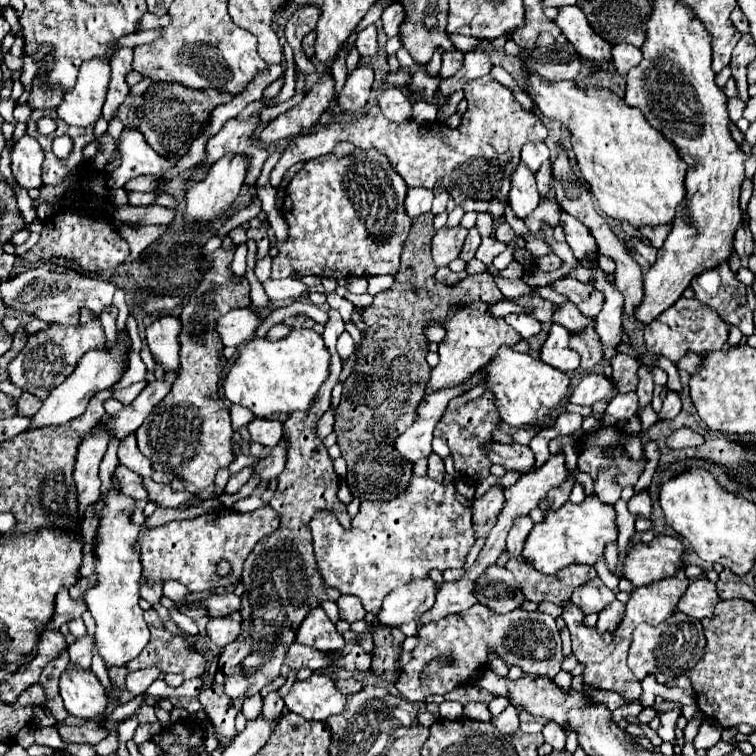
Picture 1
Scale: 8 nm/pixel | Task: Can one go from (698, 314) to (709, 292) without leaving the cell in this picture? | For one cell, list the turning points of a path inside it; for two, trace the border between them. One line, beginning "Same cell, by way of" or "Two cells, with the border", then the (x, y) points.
Two cells, with the border (694, 298), (698, 299), (703, 305), (708, 305), (711, 309), (714, 309), (721, 316), (721, 319), (725, 321), (725, 323), (730, 327)

